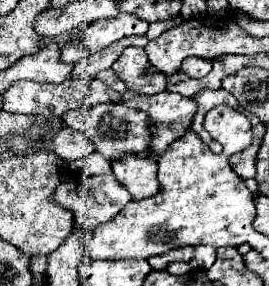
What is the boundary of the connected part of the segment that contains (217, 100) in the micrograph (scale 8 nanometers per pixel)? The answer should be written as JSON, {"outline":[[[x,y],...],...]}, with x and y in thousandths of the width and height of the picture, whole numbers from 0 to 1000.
{"outline":[[[747,311],[717,346],[732,353],[732,395],[725,395],[725,409],[717,409],[710,451],[755,486],[755,500],[770,500],[770,507],[784,514],[784,528],[822,535],[829,514],[822,514],[799,486],[784,486],[784,472],[755,451],[755,416],[762,416],[762,402],[770,402],[770,388],[792,381],[792,374],[807,374],[807,367],[844,360],[844,367],[866,367],[866,374],[874,374],[874,360],[881,360],[874,339],[866,339],[859,325],[844,325],[844,318],[829,318],[829,311],[807,311],[807,318],[792,318],[792,311]]]}

